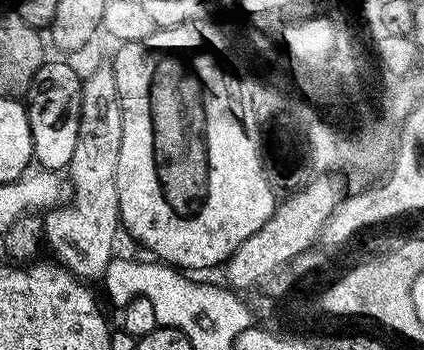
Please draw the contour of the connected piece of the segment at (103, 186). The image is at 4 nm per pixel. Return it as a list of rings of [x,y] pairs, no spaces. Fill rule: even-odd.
[[[104,63],[80,86],[78,143],[74,143],[74,155],[66,170],[71,192],[72,189],[76,192],[76,198],[72,205],[65,204],[43,214],[44,241],[47,248],[48,245],[52,248],[51,256],[75,277],[88,283],[92,283],[95,277],[96,280],[103,278],[106,267],[117,252],[116,229],[118,233],[120,225],[116,178],[118,151],[122,151],[122,107],[112,66]]]

